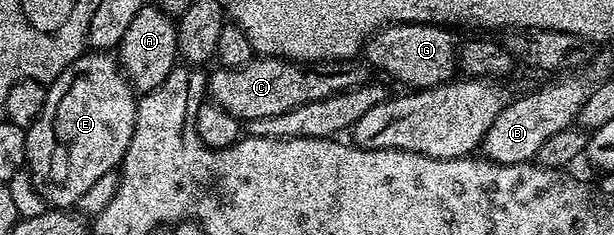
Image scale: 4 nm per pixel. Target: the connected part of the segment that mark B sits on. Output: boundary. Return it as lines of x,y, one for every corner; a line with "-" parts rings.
561,75
550,85
543,85
531,93
525,94
518,101
510,100
495,115
495,123
487,127
483,142
484,160
494,161
500,165
523,165
536,158
539,147
551,135
570,128
576,122
583,103
589,98
590,82
585,82
581,75

